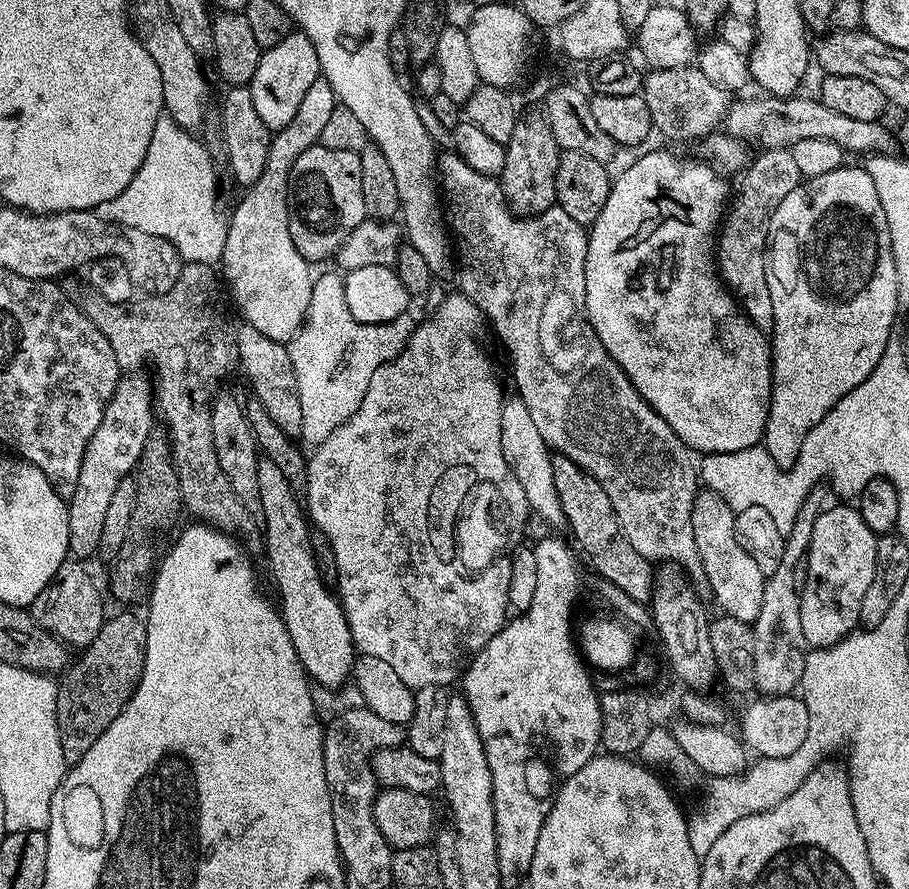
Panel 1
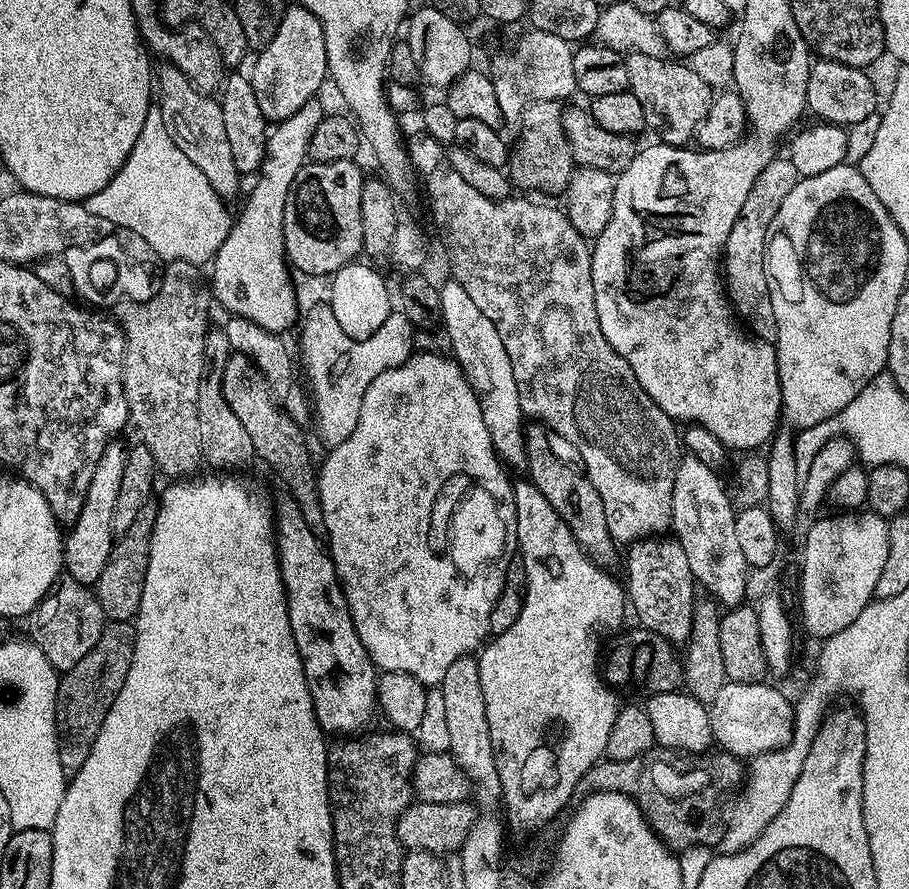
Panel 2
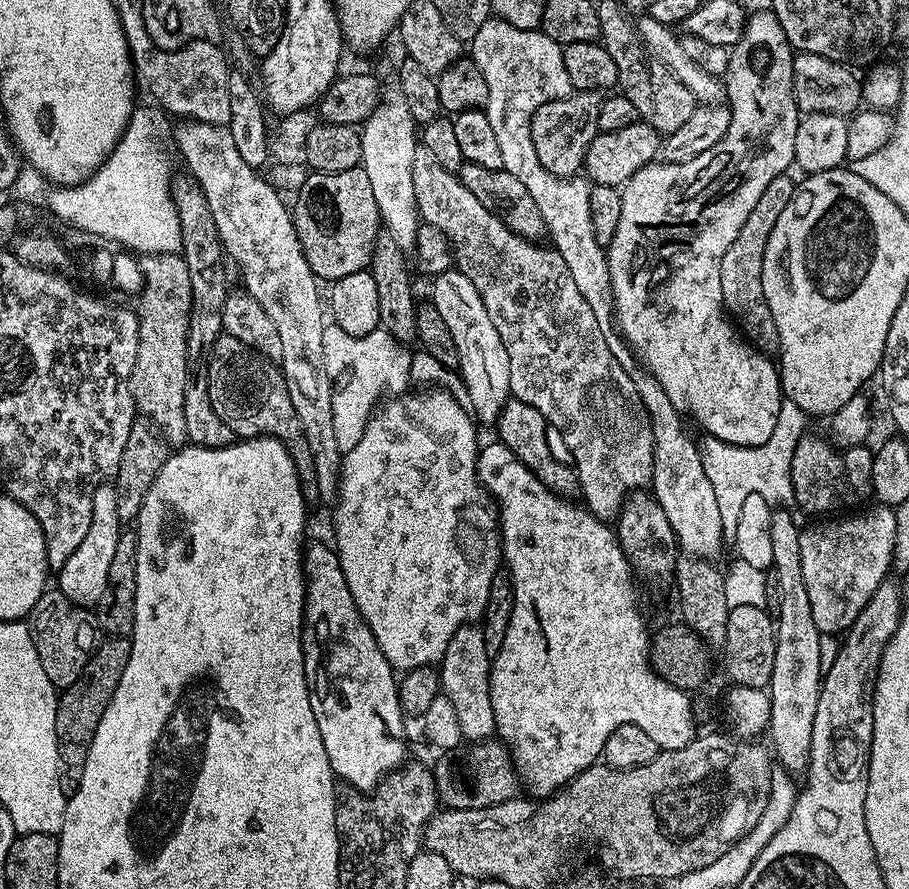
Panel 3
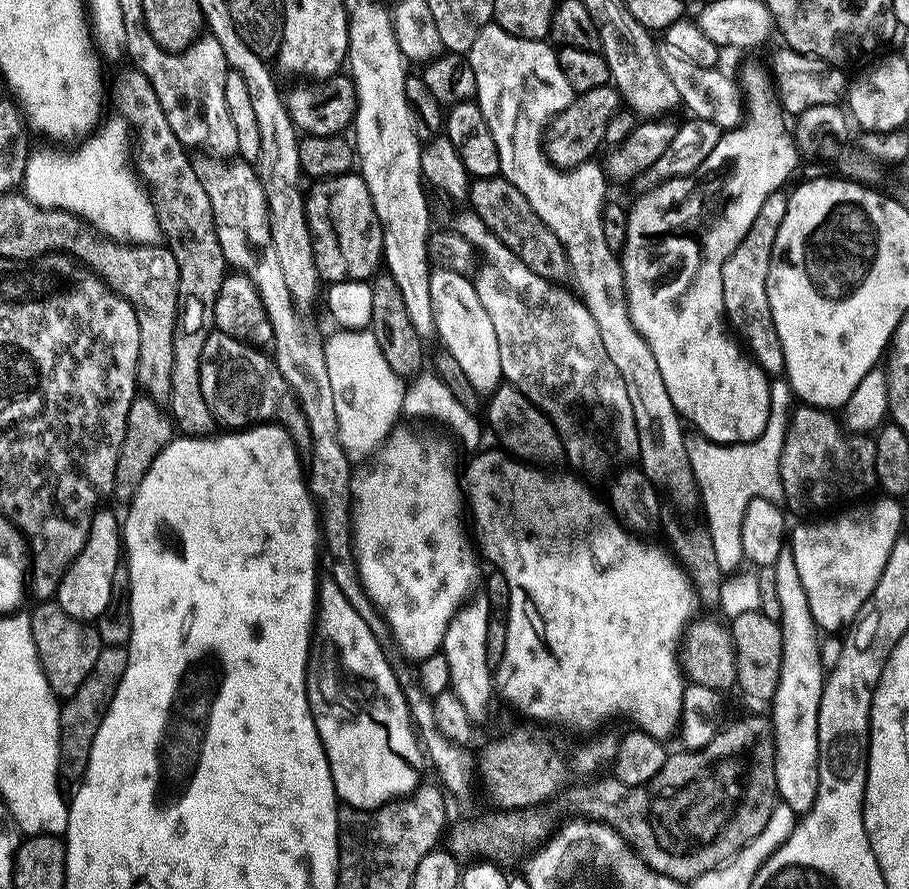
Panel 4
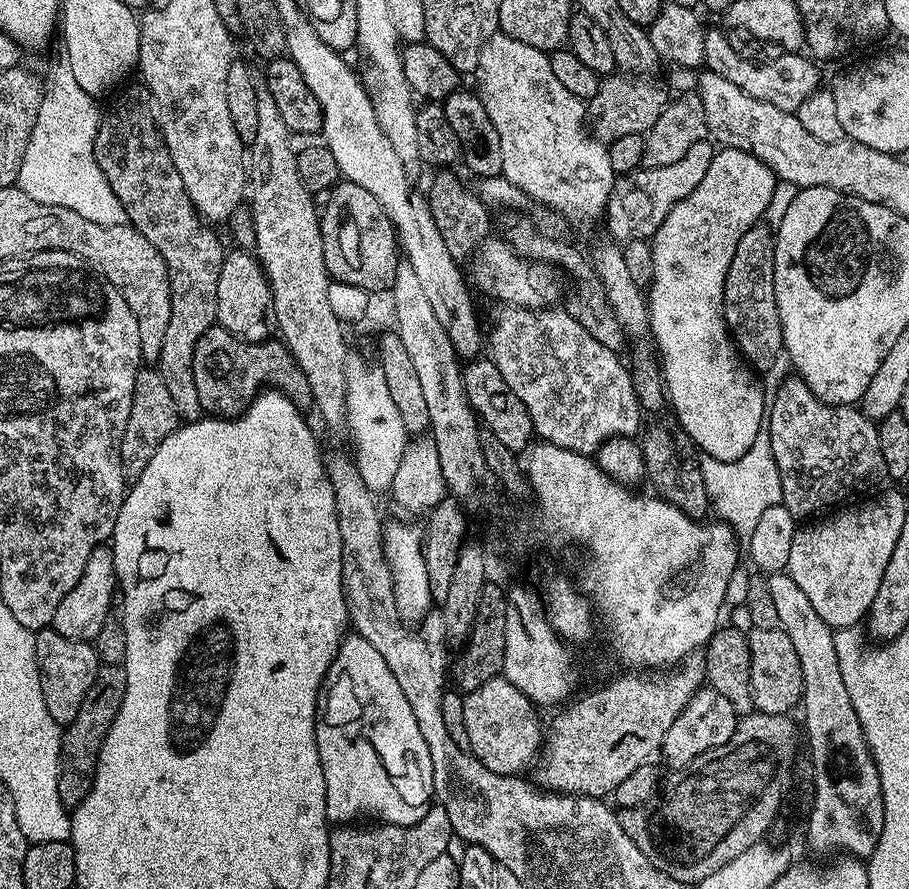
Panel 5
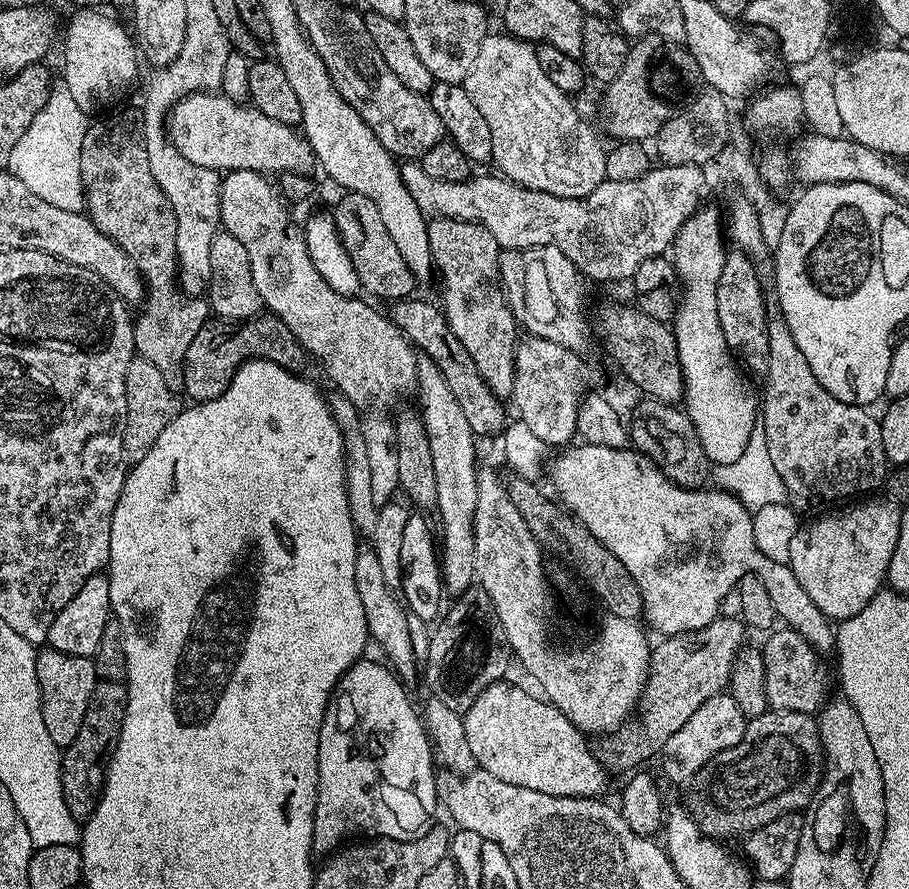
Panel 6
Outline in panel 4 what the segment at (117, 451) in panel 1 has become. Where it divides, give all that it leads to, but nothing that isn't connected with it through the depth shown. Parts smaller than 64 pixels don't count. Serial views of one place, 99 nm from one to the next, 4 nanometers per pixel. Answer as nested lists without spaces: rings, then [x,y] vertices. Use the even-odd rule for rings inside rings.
[[[101,510],[90,522],[90,538],[78,558],[62,578],[54,597],[70,618],[83,622],[96,622],[110,605],[111,586],[116,569],[122,564],[122,524],[112,512]]]

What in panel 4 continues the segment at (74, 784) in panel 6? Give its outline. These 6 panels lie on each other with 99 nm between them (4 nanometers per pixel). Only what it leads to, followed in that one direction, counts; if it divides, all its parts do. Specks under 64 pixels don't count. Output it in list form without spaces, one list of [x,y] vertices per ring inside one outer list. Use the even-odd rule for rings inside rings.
[[[101,647],[98,662],[94,662],[94,670],[86,674],[86,682],[78,686],[78,694],[69,696],[63,701],[60,709],[61,781],[79,782],[83,780],[84,771],[90,762],[90,750],[98,734],[98,726],[102,726],[102,718],[122,682],[122,674],[126,674],[127,661],[127,647]]]

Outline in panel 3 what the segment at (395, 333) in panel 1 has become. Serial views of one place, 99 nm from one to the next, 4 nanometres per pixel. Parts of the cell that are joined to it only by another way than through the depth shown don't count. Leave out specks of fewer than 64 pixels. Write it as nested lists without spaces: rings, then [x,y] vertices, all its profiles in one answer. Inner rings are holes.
[[[335,326],[325,327],[322,334],[322,358],[324,369],[332,383],[332,401],[334,402],[334,438],[338,438],[338,450],[342,453],[354,450],[362,439],[372,413],[381,403],[384,391],[389,388],[389,393],[400,394],[409,387],[411,374],[411,358],[413,353],[388,333],[385,328],[375,328],[370,334],[362,337],[348,336],[346,330]]]

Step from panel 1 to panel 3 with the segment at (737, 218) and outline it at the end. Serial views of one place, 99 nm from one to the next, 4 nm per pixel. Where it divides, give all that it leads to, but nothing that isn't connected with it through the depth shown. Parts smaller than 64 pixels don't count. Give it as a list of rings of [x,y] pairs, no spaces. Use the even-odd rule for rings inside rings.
[[[788,174],[779,176],[766,186],[754,210],[750,210],[750,218],[746,218],[742,230],[738,230],[738,238],[734,238],[730,250],[726,250],[726,258],[722,258],[722,298],[727,315],[738,325],[744,339],[765,354],[779,353],[780,339],[778,326],[774,326],[774,314],[770,314],[770,306],[762,290],[762,258],[766,254],[766,242],[770,238],[770,230],[774,230],[774,222],[778,222],[782,210],[786,210],[796,192],[797,185],[794,180],[792,184],[790,177]]]

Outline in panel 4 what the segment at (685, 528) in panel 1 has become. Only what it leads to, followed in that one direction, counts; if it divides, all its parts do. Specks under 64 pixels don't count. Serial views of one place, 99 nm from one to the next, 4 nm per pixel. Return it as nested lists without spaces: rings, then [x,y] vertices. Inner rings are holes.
[[[475,214],[467,215],[460,217],[456,224],[454,224],[454,228],[455,231],[460,232],[476,247],[477,251],[483,256],[483,259],[484,256],[488,259],[488,268],[481,267],[475,273],[474,283],[476,293],[478,294],[478,302],[482,302],[482,306],[486,309],[486,314],[490,314],[490,322],[494,325],[494,335],[498,340],[498,358],[502,358],[503,379],[507,383],[513,384],[518,390],[522,390],[522,394],[526,394],[526,398],[530,398],[530,402],[534,402],[534,406],[538,406],[548,415],[550,422],[560,435],[567,463],[572,463],[573,466],[571,465],[571,467],[573,469],[581,468],[581,470],[576,469],[581,473],[600,472],[604,468],[604,456],[635,457],[639,453],[640,447],[638,446],[638,430],[634,422],[634,410],[630,410],[630,394],[626,394],[626,382],[622,382],[622,374],[618,374],[614,362],[610,362],[610,354],[606,354],[606,346],[602,346],[602,334],[598,334],[598,326],[594,322],[594,318],[590,318],[590,310],[586,310],[583,301],[578,299],[573,293],[572,297],[570,293],[562,289],[564,287],[557,286],[553,281],[534,274],[534,270],[530,270],[530,266],[523,264],[494,233],[488,231],[488,227],[482,222],[482,218],[478,218]]]

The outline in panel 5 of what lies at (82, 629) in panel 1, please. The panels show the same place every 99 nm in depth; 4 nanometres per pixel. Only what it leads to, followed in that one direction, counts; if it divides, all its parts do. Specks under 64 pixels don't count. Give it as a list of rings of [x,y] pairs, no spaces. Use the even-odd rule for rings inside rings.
[[[44,630],[36,636],[36,661],[40,667],[42,698],[46,702],[46,710],[50,710],[50,718],[54,718],[59,726],[72,724],[74,718],[78,718],[86,690],[94,686],[98,664],[93,649],[87,643],[62,638],[62,634]]]

